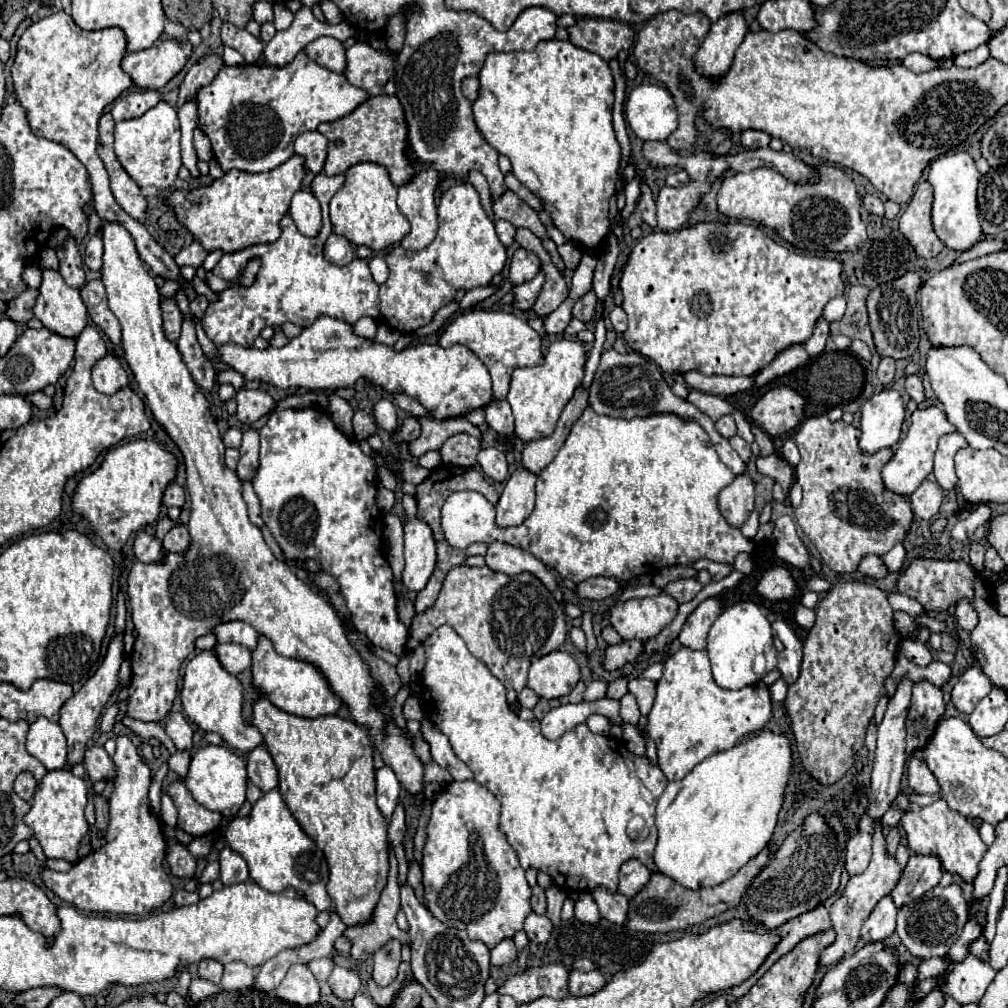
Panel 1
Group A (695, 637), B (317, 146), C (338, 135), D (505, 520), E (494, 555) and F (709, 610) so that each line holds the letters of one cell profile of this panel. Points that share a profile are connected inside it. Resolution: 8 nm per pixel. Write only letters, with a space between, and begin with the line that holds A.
A F
B
C
D
E

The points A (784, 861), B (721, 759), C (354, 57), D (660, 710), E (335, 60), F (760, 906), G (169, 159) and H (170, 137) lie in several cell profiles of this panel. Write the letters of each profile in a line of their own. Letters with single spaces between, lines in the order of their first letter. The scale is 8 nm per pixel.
A F
B
C
D
E
G H

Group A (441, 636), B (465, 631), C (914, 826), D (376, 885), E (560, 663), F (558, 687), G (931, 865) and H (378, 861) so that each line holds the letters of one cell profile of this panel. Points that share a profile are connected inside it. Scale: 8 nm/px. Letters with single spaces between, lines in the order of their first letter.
A
B
C
D H
E F
G

